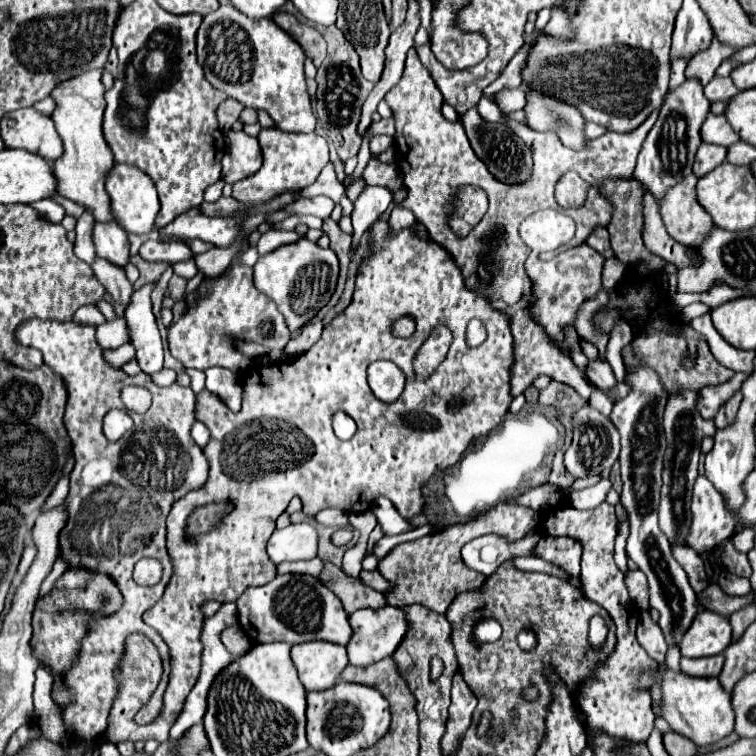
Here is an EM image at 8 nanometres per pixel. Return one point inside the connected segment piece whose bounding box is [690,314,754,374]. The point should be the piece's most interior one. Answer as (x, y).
(738, 360)

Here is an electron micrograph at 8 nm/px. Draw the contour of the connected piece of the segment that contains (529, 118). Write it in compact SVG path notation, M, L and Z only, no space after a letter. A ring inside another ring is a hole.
M536 90L526 92L526 126L538 132L554 130L554 134L572 150L584 150L590 138L584 136L584 116L578 108L560 102L548 94L538 94Z

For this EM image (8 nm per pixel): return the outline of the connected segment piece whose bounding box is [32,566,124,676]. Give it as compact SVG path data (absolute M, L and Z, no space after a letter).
M70 566L54 584L54 588L42 596L36 604L32 626L32 648L36 660L40 660L44 666L48 666L58 676L64 676L78 658L78 652L82 648L82 640L86 636L86 624L90 618L96 616L110 616L118 612L124 604L122 592L118 590L112 576L106 576L98 570L86 568L86 566Z

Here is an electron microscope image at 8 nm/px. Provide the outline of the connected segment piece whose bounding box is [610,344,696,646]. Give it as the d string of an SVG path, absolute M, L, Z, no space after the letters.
M630 344L622 348L622 360L626 366L624 382L628 384L630 390L622 400L614 404L610 418L622 436L622 452L620 452L620 470L622 470L622 482L624 482L622 506L630 516L630 536L626 542L626 554L648 576L650 608L656 608L660 614L658 626L664 632L668 646L672 644L680 646L684 632L690 628L696 616L696 594L688 584L684 568L674 560L670 552L670 544L658 526L662 466L664 466L664 452L666 452L662 414L666 408L668 392L660 382L660 376L650 366L646 366L636 358L634 348Z

